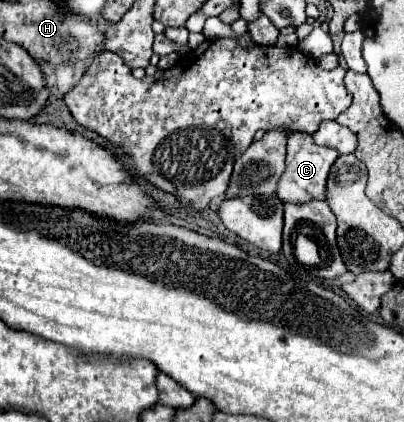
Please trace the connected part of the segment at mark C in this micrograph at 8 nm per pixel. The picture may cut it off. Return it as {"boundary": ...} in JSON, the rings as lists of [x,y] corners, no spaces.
{"boundary":[[[291,132],[287,136],[287,158],[285,158],[285,172],[277,182],[277,198],[281,202],[291,202],[291,204],[305,204],[311,200],[325,200],[325,186],[327,186],[327,176],[337,160],[339,152],[335,148],[327,146],[317,146],[309,134],[303,132]]]}

